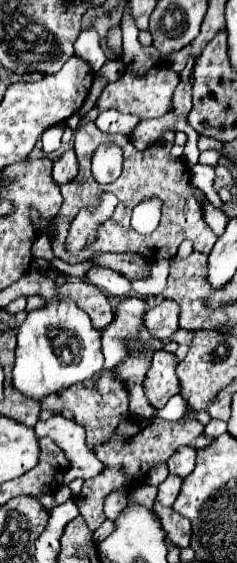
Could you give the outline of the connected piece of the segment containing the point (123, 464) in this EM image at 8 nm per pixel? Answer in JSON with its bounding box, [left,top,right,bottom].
[42,370,210,532]

